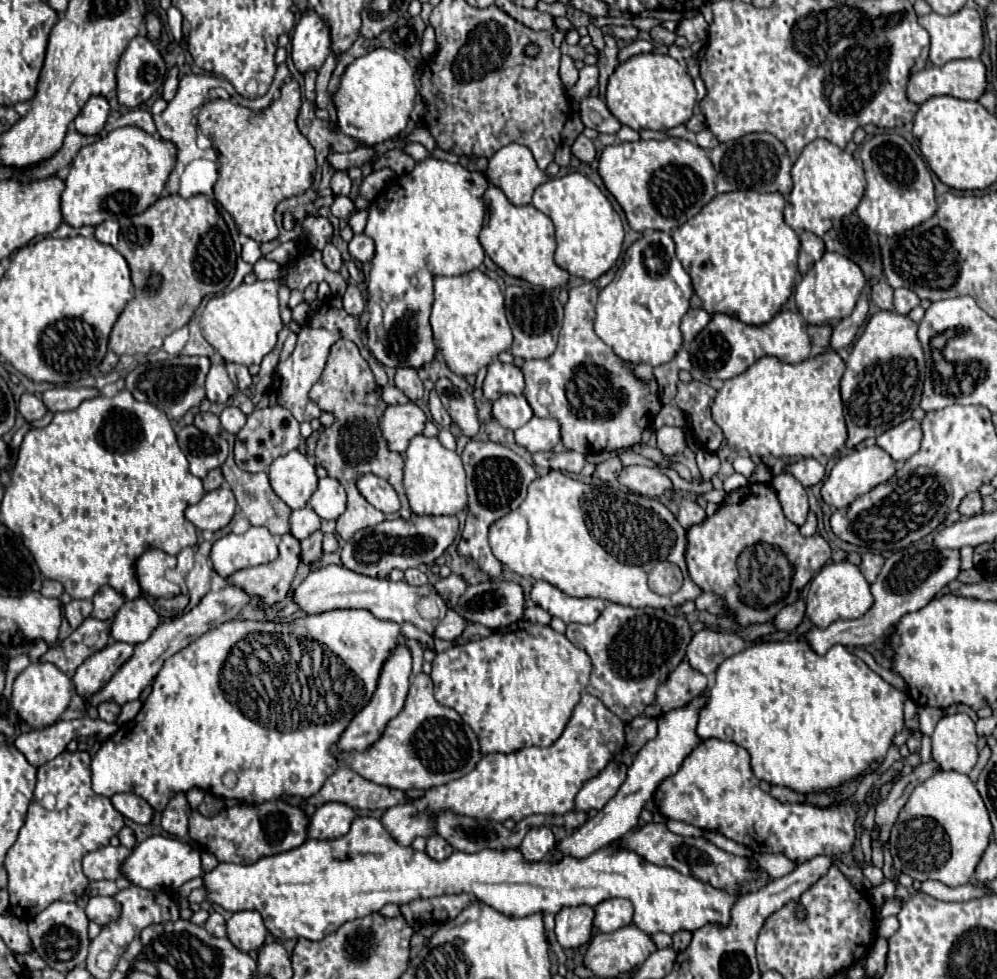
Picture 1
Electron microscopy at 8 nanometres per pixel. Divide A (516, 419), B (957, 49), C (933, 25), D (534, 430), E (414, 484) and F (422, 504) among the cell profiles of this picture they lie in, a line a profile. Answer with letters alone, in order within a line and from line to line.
A
B C
D
E F

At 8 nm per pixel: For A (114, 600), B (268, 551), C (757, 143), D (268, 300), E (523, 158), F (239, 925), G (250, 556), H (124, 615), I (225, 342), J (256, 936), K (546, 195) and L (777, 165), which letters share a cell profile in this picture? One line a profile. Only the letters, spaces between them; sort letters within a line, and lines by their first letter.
A
B G
C L
D I
E
F J
H
K

